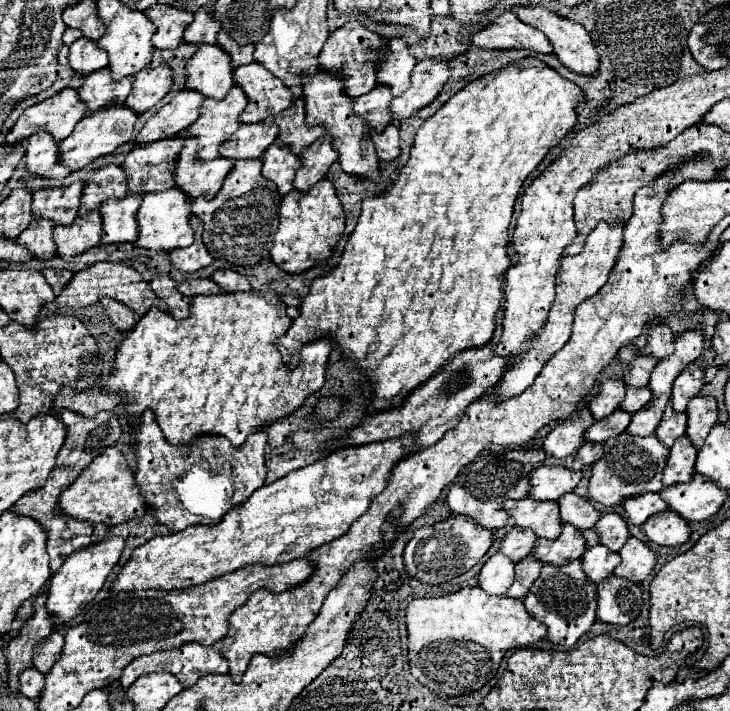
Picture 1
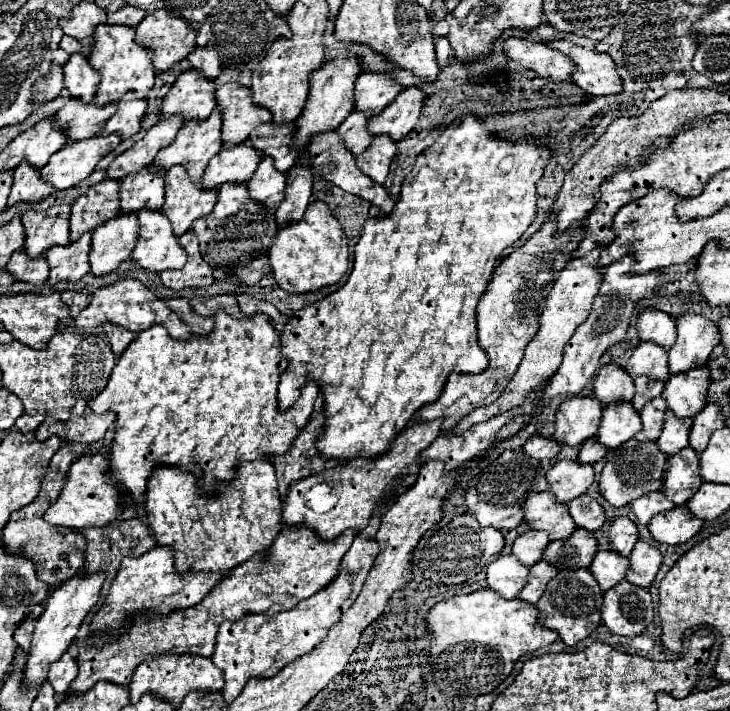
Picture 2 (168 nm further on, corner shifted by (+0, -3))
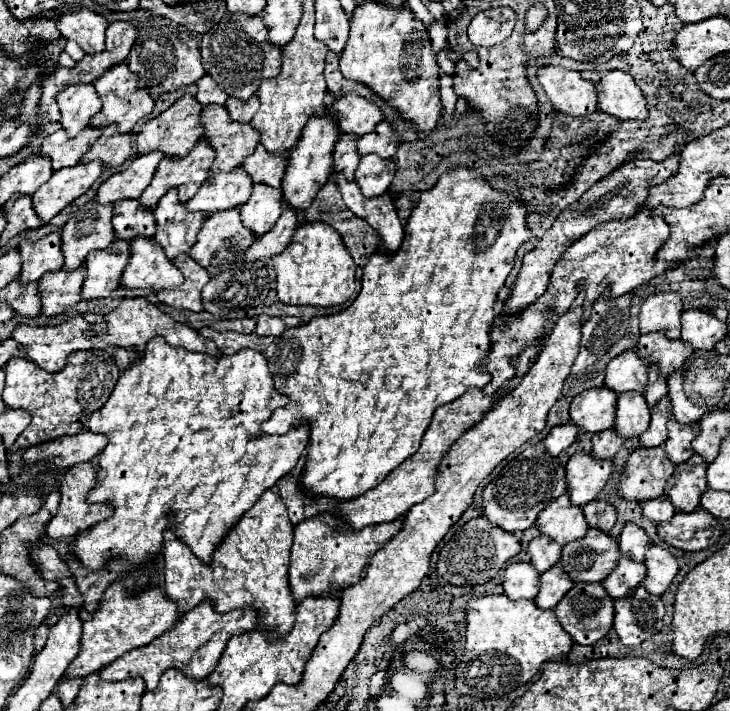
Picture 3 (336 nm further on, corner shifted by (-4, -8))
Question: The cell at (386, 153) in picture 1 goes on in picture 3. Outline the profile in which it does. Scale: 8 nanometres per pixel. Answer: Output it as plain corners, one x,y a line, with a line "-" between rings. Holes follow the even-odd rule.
364,156
356,168
354,180
362,190
362,196
366,198
374,198
374,196
382,196
392,178
394,178
394,162
392,160
384,160
380,156

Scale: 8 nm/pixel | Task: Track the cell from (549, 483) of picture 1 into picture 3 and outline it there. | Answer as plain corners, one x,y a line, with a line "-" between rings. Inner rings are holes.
576,452
566,464
568,492
572,504
584,506
602,492
606,482
612,478
612,460
596,460
590,454

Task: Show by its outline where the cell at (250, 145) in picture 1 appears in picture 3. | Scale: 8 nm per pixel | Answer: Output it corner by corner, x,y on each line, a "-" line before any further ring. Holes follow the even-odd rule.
236,168
236,172
220,174
214,176
212,180
206,180
196,192
196,196
186,202
186,210
188,212
200,210
206,214
232,210
242,206
248,200
250,192
252,192
252,180
248,180
248,176
244,176
244,172

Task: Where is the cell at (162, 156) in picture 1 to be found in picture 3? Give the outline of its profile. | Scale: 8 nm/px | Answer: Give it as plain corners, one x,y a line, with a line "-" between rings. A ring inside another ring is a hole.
126,200
126,202
114,204
112,228
118,240
134,240
138,236
152,238
156,230
154,212
140,208
138,200

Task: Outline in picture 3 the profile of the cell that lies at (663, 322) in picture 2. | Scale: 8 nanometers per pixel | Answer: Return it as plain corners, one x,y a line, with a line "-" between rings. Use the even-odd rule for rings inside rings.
656,292
640,308
640,332
666,332
668,338
680,338
682,298
678,292

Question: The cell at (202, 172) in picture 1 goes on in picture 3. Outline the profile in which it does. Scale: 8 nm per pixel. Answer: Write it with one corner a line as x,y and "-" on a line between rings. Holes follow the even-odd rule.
170,190
154,208
156,234
154,240
164,248
168,258
188,252
196,244
196,236
206,220
204,212
184,212
176,190

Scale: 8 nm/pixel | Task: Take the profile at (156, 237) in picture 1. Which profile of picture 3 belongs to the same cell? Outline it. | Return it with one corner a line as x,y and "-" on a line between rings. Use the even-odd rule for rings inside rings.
132,240
130,260
124,268
122,288
176,288
182,282
180,270
164,256
164,250
154,240

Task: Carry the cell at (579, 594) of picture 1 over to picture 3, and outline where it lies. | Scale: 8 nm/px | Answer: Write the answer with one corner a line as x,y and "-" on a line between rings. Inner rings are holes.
576,584
564,600
554,608
558,622
562,628
572,636
576,644
594,644
596,640
604,638
614,622
614,600
608,596
608,592
602,588
602,584

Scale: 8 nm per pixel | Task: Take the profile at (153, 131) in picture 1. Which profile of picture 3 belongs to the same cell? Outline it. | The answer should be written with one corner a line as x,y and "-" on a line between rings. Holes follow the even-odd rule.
152,152
152,154
134,158
124,172
118,172
118,174
110,176
106,182
102,182
102,186
96,194
96,202
114,204
120,200
138,198
152,182
156,166
160,164
162,158
164,158
164,154
160,154
160,152

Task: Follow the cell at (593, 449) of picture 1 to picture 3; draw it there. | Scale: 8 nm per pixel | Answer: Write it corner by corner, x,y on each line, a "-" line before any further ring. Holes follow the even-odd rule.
612,428
598,432
592,436
592,456
600,458
600,460
612,458
620,450
622,444
624,444
624,438
618,436

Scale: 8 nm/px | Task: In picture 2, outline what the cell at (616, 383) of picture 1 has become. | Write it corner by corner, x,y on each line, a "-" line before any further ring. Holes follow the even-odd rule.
604,365
594,379
594,397
602,405
624,403
634,395
632,377
618,365

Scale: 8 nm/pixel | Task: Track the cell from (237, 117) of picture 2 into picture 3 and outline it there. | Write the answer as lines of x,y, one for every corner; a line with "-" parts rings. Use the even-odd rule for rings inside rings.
216,104
202,108
200,124
204,128
202,138
216,152
214,164
210,166
210,176
238,168
258,146
256,130
250,124
230,122
228,110

